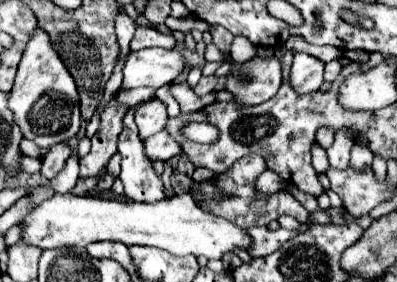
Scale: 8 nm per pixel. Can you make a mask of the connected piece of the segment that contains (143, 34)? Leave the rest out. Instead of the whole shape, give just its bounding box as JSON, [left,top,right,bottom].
[131,26,175,50]

